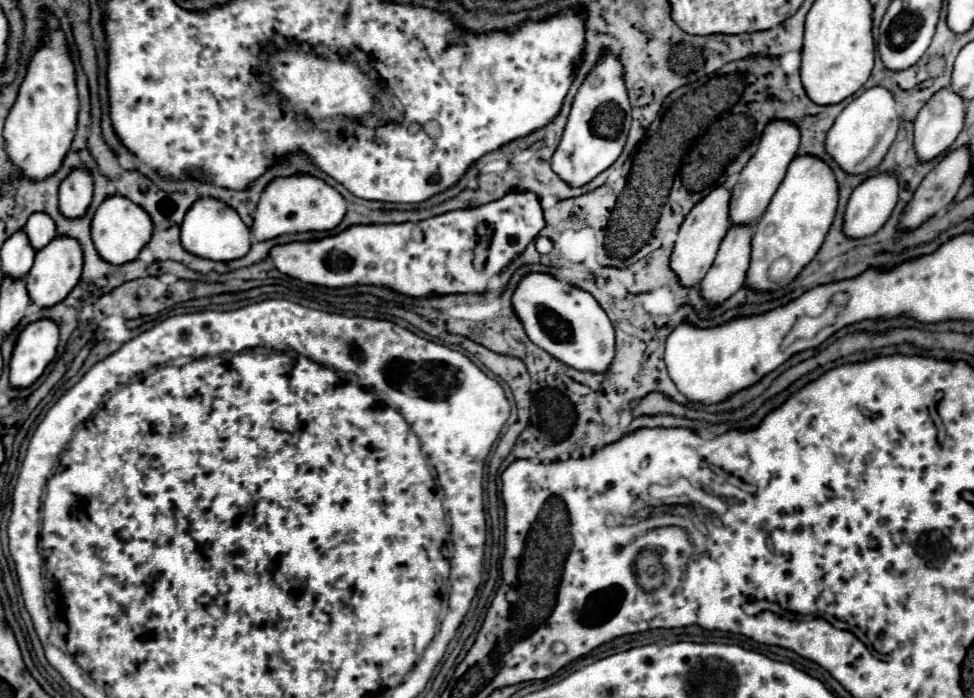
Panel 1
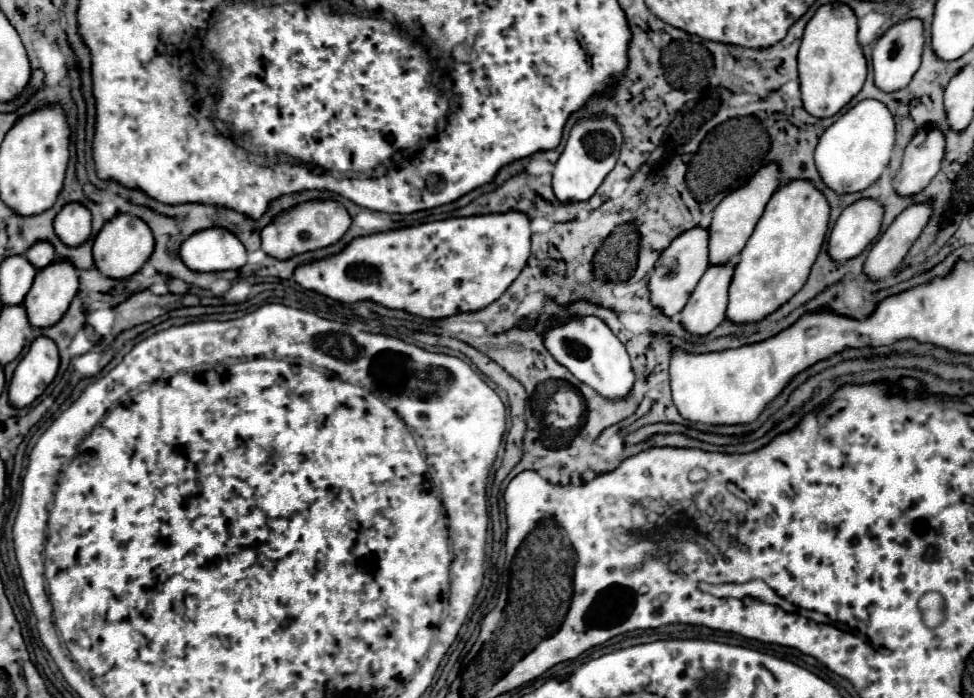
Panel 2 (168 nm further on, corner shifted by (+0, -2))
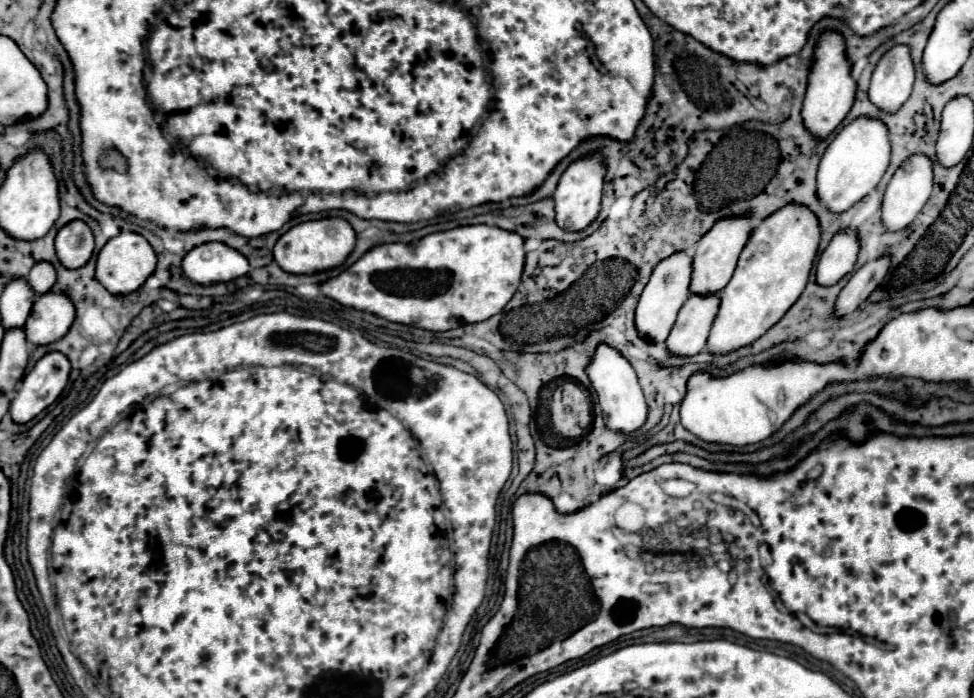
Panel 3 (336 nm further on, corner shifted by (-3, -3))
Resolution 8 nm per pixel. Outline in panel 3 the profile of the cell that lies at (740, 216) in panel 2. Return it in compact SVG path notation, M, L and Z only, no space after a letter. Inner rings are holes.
M746 213L740 217L724 217L714 223L714 227L700 239L698 249L694 253L694 271L692 271L692 293L706 293L706 291L722 291L730 281L734 267L738 263L738 255L744 249L754 219Z

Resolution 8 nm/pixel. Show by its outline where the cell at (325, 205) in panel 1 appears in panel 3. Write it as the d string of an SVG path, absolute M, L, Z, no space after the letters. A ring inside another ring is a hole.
M324 217L318 221L304 221L286 231L274 245L274 261L288 273L316 273L342 265L354 249L356 233L352 225L342 217Z

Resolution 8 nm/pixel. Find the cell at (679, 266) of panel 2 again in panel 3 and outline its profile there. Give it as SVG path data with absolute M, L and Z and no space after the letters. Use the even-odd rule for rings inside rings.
M678 251L678 253L670 255L670 257L666 257L664 261L660 261L654 267L648 285L644 287L644 291L640 295L640 301L638 301L638 307L636 307L636 317L634 317L636 319L636 329L644 339L654 341L654 343L662 343L668 337L680 307L690 297L692 261L694 259L686 251Z

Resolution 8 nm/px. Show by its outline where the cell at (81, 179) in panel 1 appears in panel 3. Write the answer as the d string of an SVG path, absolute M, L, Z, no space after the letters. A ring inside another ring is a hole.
M76 219L66 223L58 235L56 235L56 253L58 259L62 259L62 263L66 263L66 267L82 267L90 255L94 251L94 235L92 229Z

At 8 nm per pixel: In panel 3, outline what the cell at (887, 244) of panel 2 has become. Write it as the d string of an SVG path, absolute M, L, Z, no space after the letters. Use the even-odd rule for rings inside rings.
M882 255L874 261L868 261L864 267L860 267L848 285L840 291L838 303L836 303L836 315L850 315L854 313L868 297L870 293L882 283L890 269L890 255Z

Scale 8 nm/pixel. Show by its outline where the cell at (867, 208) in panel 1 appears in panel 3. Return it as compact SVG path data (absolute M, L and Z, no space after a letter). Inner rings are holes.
M840 231L832 237L830 245L820 255L816 267L816 281L820 285L834 285L846 273L854 269L860 251L860 235L858 231Z

